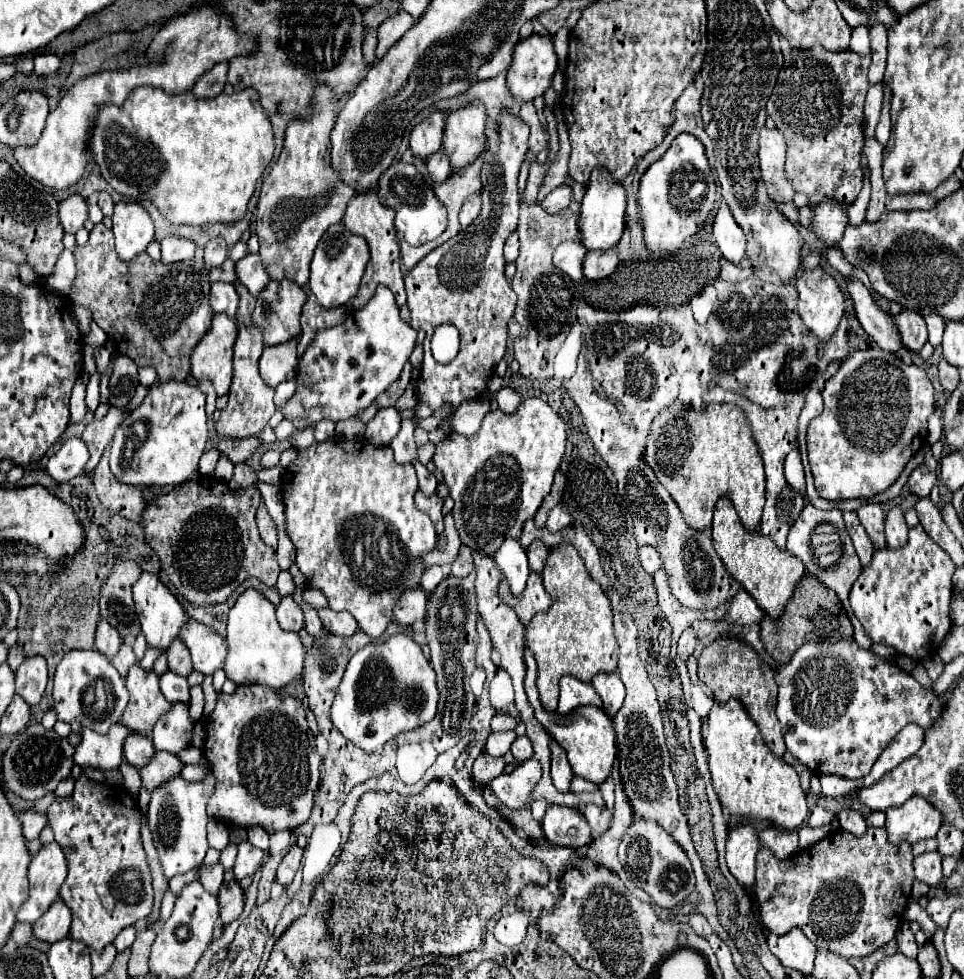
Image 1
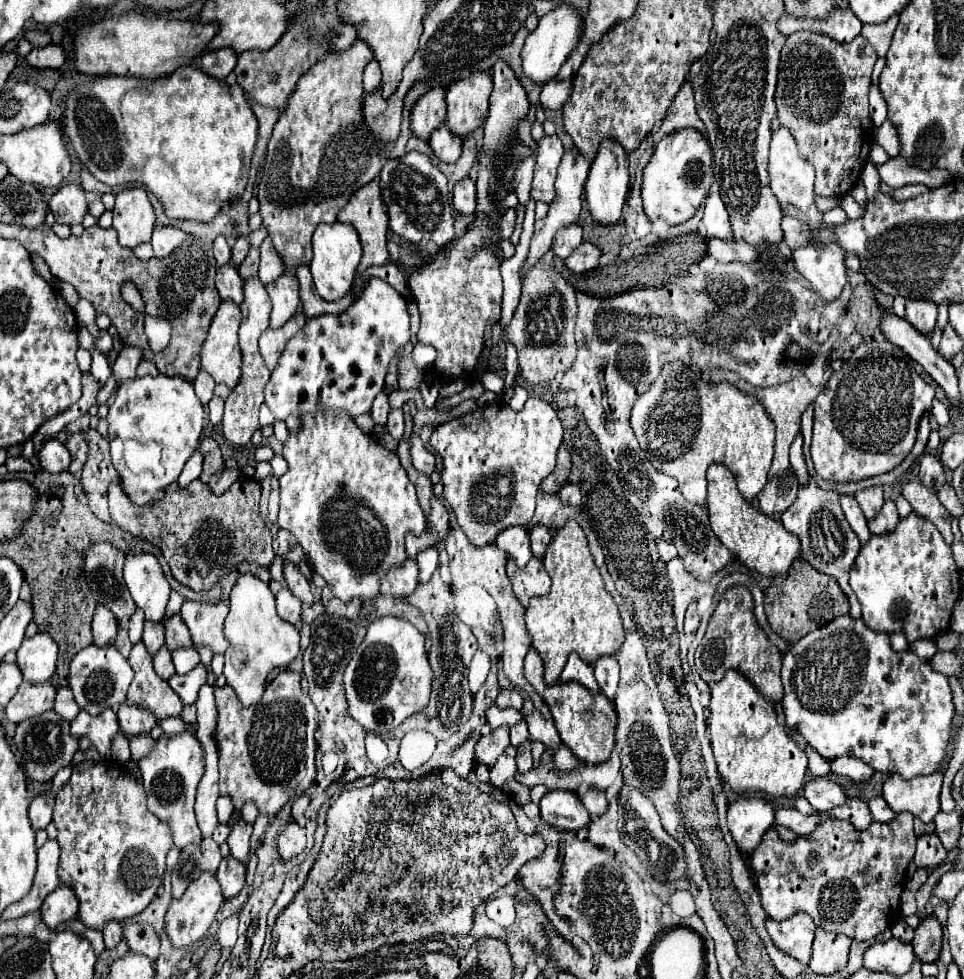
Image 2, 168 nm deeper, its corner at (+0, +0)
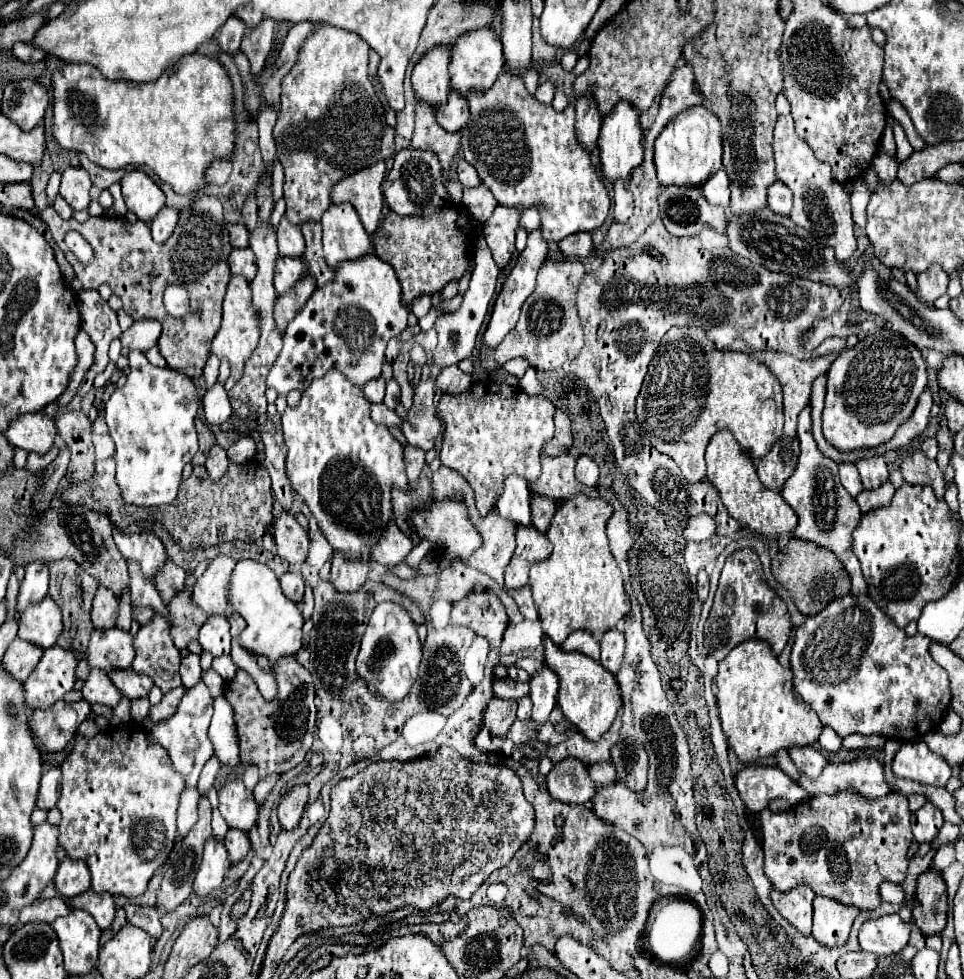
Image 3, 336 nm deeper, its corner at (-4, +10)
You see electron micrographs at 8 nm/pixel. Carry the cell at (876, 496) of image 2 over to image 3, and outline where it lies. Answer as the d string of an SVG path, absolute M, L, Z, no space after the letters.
M870 457L870 459L858 459L856 467L860 471L862 485L866 489L876 489L884 481L888 481L888 467L884 457Z

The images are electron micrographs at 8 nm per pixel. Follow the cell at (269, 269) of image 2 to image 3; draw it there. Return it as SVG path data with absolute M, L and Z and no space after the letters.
M282 217L278 225L278 249L280 255L296 255L296 257L300 257L304 249L304 237L300 225L290 225L286 217Z

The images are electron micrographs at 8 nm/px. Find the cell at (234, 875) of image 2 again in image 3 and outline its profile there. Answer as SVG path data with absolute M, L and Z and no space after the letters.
M228 829L226 837L224 837L224 845L228 849L228 855L230 855L230 861L232 863L242 861L246 857L246 853L250 851L248 835L242 833L240 829Z

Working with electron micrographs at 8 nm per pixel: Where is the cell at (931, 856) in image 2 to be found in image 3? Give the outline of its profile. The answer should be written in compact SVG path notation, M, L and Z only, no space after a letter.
M932 803L922 805L922 809L912 813L912 833L914 833L914 839L918 843L932 841L938 835L942 823L944 823L942 811L936 805L932 805Z

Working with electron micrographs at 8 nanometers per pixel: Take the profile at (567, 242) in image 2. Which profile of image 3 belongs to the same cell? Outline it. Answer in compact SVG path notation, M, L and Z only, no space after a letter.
M504 69L494 81L492 89L486 93L470 93L470 121L466 129L462 129L462 153L464 159L478 171L482 185L490 189L500 205L516 207L526 211L536 207L540 211L540 233L546 241L560 241L572 233L594 231L598 229L610 211L610 197L604 187L604 181L596 167L592 165L592 157L578 143L574 129L574 105L570 103L564 111L556 111L552 105L540 103L534 95L526 91L524 79L520 73L510 73Z

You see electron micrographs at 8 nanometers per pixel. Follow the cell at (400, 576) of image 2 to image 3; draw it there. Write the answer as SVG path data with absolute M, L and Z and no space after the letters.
M390 521L390 525L386 525L386 533L382 535L382 541L378 541L378 545L374 545L374 553L372 559L382 563L382 565L398 565L406 559L406 555L412 551L412 541L398 529L398 525L394 521Z

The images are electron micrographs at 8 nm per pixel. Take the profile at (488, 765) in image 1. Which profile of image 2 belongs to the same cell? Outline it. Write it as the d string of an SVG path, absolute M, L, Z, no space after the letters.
M500 727L500 729L494 729L488 735L480 737L476 743L476 761L486 767L494 767L496 759L500 755L504 755L504 751L510 745L508 733L510 733L508 727Z

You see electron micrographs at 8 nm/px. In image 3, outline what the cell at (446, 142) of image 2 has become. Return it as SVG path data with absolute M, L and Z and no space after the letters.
M450 91L450 97L448 97L446 105L438 105L436 119L438 119L438 125L442 125L446 131L450 131L450 133L460 131L470 119L468 99L458 97L458 93Z

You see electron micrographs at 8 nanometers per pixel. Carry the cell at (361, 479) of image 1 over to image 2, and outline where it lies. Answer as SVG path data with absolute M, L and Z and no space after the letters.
M304 415L302 417L302 431L300 433L290 433L290 439L284 443L284 451L282 457L288 463L288 471L278 479L280 483L280 511L278 511L278 521L276 525L280 529L290 531L296 541L302 545L306 561L310 561L310 567L314 573L318 573L320 577L324 577L326 585L332 589L332 595L342 599L344 603L350 603L352 599L360 599L362 603L374 603L374 599L380 595L380 579L392 569L392 567L400 567L400 563L408 557L406 555L406 547L404 547L404 539L408 533L414 535L422 535L422 531L426 531L426 515L424 511L418 507L418 497L416 497L416 489L412 485L412 481L408 479L404 467L398 461L398 455L394 451L388 451L384 445L380 445L372 435L362 433L356 423L348 417L348 415Z

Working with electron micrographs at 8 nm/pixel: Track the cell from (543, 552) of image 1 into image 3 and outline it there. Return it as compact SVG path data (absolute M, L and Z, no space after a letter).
M532 495L530 499L530 509L532 509L532 525L540 531L546 533L554 513L556 513L556 503L550 501L550 497L538 497Z

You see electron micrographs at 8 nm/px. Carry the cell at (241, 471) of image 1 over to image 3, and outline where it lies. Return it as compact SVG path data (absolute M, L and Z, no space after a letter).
M212 445L210 451L208 451L208 459L206 459L206 469L210 473L210 477L222 477L224 471L226 471L226 465L228 465L228 457L226 457L226 451L220 447L220 445Z

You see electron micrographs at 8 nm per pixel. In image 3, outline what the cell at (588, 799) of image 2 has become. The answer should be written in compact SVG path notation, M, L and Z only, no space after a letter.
M598 763L598 765L590 765L590 777L594 779L596 787L608 785L610 781L616 779L616 769L612 763Z

